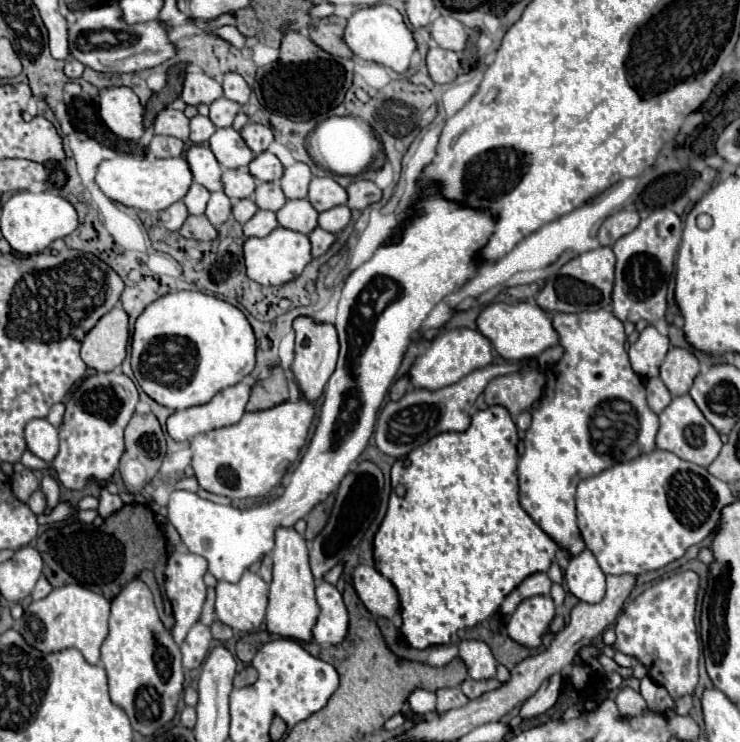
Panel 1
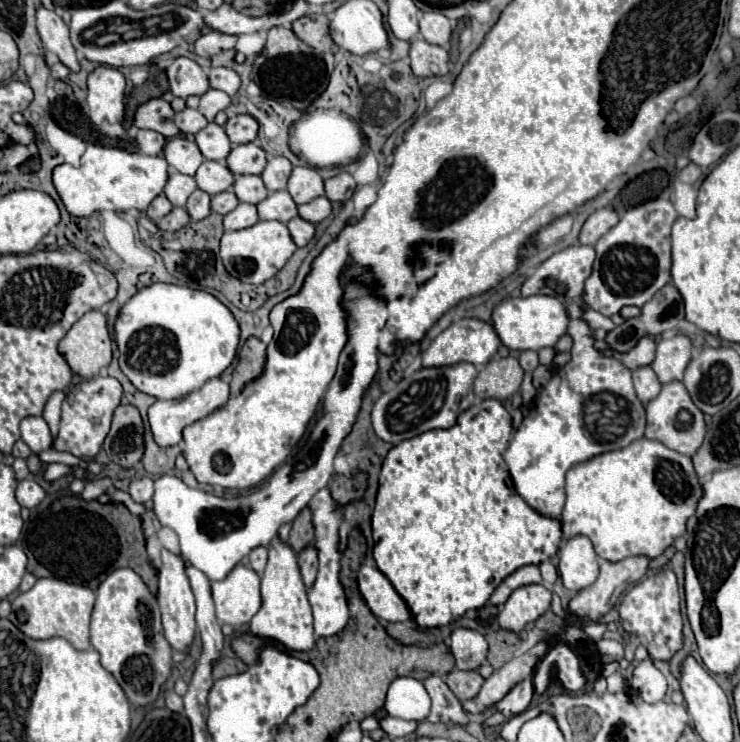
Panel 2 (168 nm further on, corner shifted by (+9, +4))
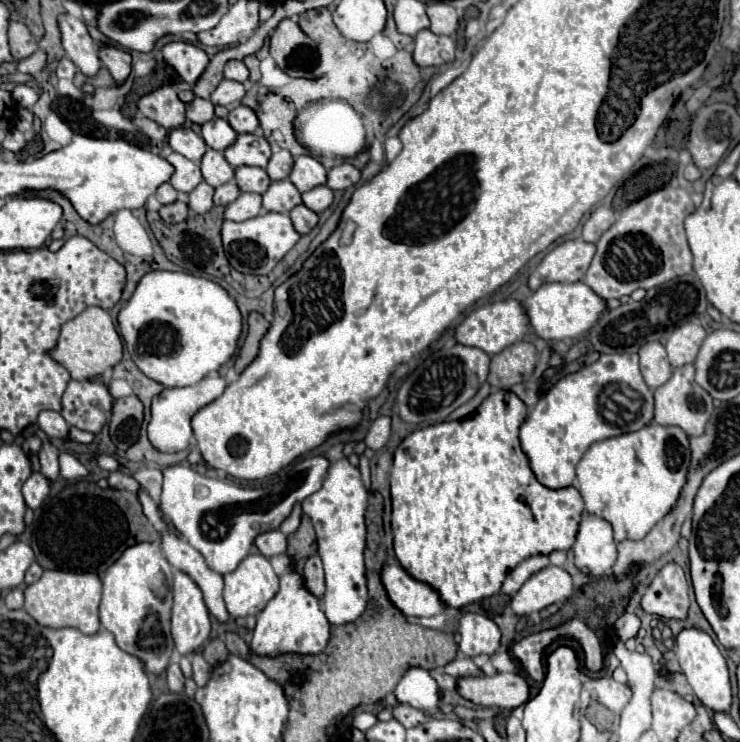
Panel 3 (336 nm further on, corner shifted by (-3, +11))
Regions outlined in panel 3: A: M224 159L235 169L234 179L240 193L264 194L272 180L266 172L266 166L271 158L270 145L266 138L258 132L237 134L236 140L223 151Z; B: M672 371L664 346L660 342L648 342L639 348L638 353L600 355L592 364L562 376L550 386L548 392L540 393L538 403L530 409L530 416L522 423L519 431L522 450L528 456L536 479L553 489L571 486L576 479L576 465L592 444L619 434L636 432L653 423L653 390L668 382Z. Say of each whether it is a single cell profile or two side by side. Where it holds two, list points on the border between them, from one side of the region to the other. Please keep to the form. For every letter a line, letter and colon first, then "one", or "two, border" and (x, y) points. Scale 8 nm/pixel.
A: two, border (235, 169), (239, 165), (255, 165), (264, 169)
B: two, border (637, 353), (640, 373), (644, 382), (652, 390)

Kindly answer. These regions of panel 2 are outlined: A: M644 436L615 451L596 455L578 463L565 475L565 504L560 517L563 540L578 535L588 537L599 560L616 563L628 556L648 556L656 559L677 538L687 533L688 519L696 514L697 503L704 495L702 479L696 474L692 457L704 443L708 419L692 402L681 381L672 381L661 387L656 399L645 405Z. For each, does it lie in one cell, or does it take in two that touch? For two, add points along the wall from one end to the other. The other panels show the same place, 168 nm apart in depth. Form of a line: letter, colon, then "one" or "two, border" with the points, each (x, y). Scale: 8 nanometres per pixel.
A: two, border (643, 436), (659, 440), (673, 450), (677, 450), (691, 458)

